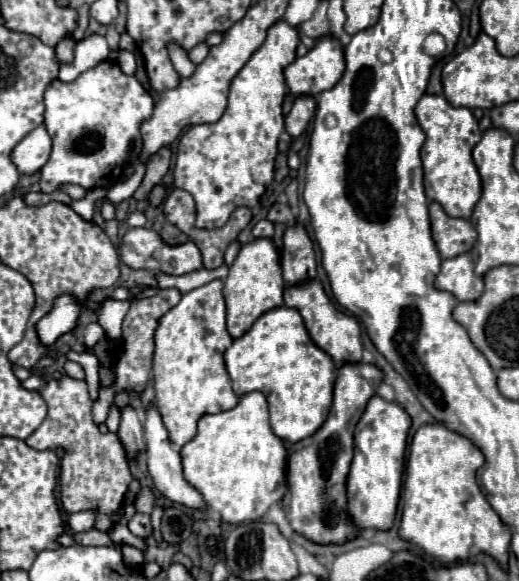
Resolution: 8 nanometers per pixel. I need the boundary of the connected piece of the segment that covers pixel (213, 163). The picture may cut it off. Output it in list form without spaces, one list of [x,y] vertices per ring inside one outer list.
[[[277,21],[269,27],[265,43],[251,55],[245,67],[235,75],[231,81],[229,103],[225,113],[215,123],[203,123],[189,127],[187,133],[179,139],[177,163],[175,163],[175,187],[189,189],[195,205],[197,205],[197,227],[203,229],[217,229],[223,227],[229,215],[237,207],[255,207],[259,205],[261,195],[273,183],[273,161],[277,155],[277,141],[283,133],[283,99],[285,99],[285,79],[283,69],[297,59],[295,49],[299,45],[299,31],[297,27]]]

